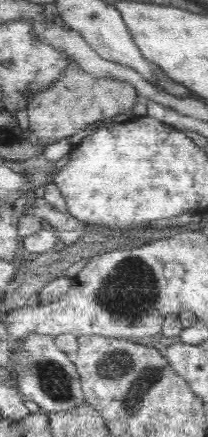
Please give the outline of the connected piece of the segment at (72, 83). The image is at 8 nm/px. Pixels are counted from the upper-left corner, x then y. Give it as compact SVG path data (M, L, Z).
M70 59L64 74L58 77L51 87L30 97L26 113L30 131L41 144L47 145L72 137L103 118L129 113L138 101L136 90L130 83L111 77L97 78L89 75L74 59Z

